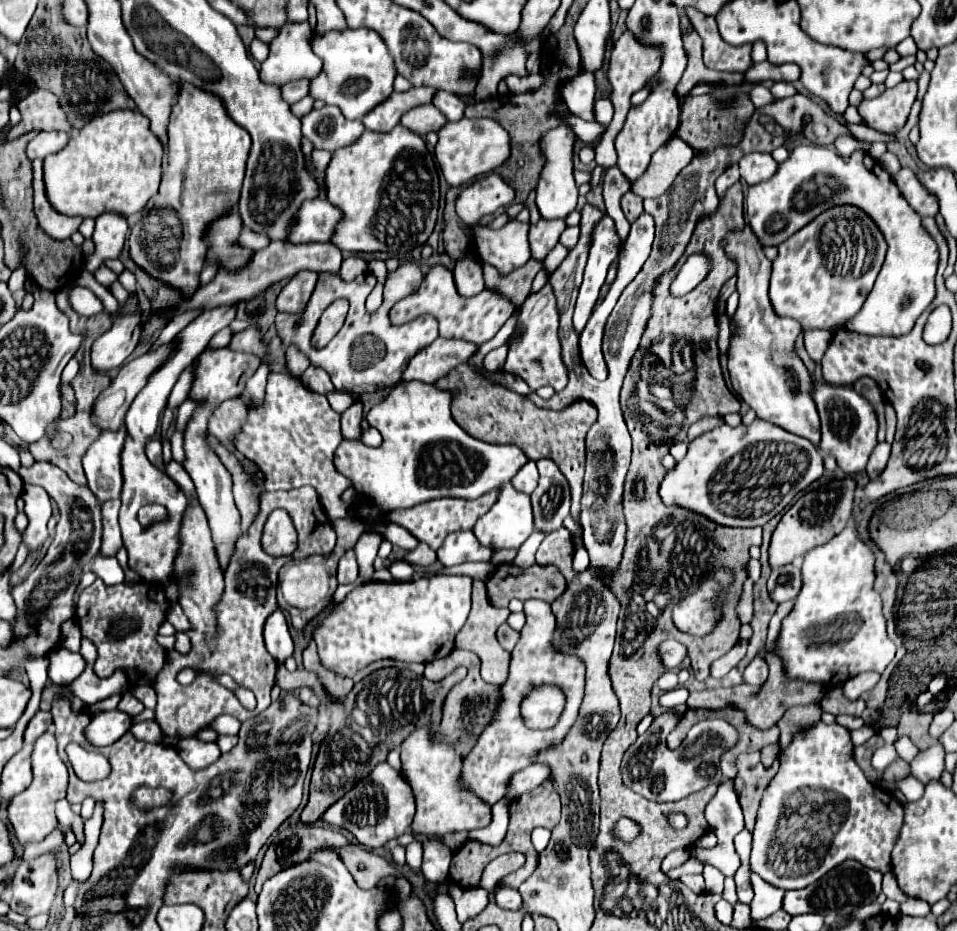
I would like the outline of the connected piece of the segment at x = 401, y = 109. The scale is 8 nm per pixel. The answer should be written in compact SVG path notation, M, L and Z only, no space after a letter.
M423 86L423 88L411 88L407 92L393 92L385 104L377 106L377 110L371 110L365 118L363 118L363 124L367 130L375 130L375 132L389 132L393 130L401 116L405 112L409 112L411 108L417 108L417 106L423 106L423 104L429 104L435 96L435 88L429 88L429 86Z

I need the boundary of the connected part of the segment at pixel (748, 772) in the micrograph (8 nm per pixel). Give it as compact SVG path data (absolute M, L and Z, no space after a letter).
M737 760L737 768L739 768L739 774L735 778L735 792L739 794L737 798L745 814L745 828L753 830L763 788L777 774L779 762L775 760L773 766L765 768L761 760Z

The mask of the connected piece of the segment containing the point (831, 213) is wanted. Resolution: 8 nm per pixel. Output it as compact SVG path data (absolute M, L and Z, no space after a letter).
M835 206L823 214L819 214L813 222L801 228L797 234L787 238L779 244L779 254L771 266L771 286L769 286L769 300L777 316L787 316L797 320L803 330L827 330L837 322L845 322L855 316L867 294L873 288L873 282L883 266L885 258L885 238L875 222L855 206Z

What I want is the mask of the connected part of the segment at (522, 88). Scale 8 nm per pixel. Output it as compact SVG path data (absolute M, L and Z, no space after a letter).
M529 74L529 76L507 76L505 78L507 80L507 86L509 86L509 90L513 92L513 94L525 94L525 92L531 92L531 90L535 90L535 88L539 88L541 86L541 76L537 76L537 74Z

